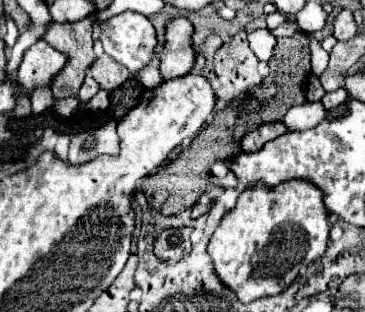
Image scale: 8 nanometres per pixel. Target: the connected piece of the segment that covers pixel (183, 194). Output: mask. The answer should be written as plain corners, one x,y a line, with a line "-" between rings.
296,32
290,38
278,38
274,46
274,54
268,62
270,76
262,80
260,86
240,94
236,100
232,100
220,114
214,114
214,120
204,128
188,148
180,152
176,160
172,160
168,166
152,174
140,188
146,194
148,202
154,204
164,216
178,214
184,208
190,208
198,202
198,198
204,194
208,182
210,182
210,166
218,160
224,160
228,156
238,154
240,140
246,132
256,130
258,126
266,122
282,120
288,108
304,104
304,90
306,80
310,76
310,46
308,36
304,32

